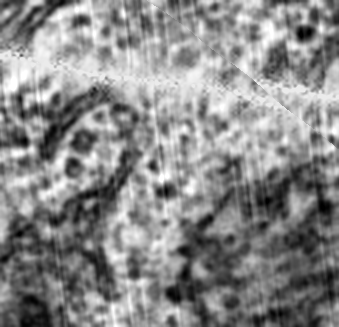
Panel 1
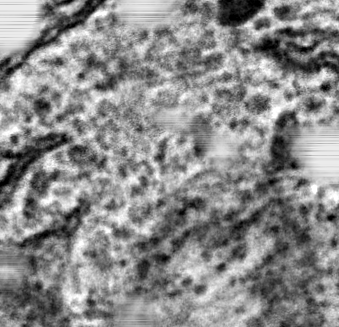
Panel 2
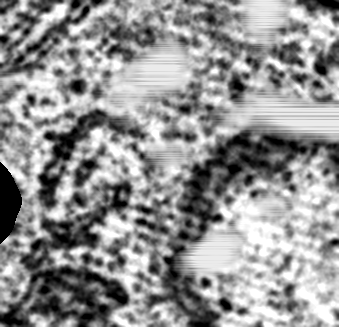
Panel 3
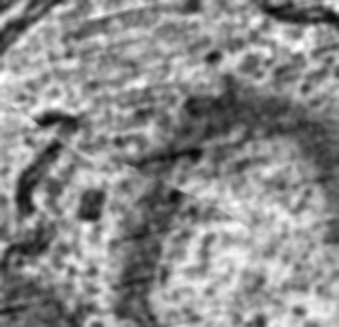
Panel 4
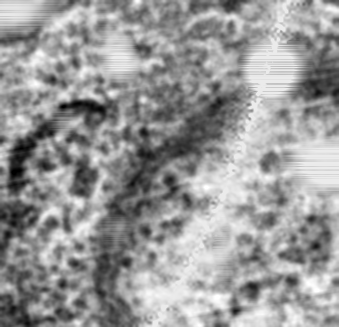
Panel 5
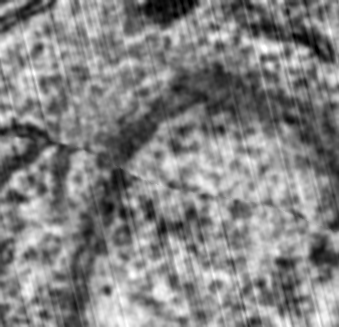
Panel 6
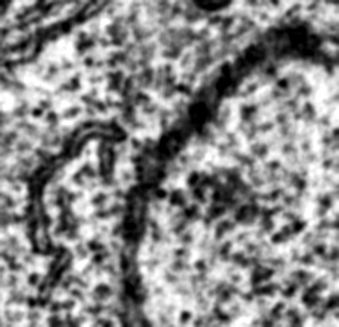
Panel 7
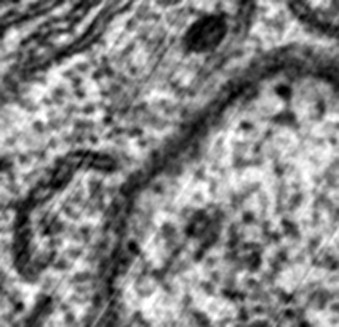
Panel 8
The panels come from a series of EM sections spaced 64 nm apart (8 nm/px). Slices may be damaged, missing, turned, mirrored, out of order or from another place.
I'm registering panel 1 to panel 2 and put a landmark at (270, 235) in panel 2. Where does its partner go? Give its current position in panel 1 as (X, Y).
(312, 193)

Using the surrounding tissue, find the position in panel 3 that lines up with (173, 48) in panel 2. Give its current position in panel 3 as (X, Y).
(201, 8)

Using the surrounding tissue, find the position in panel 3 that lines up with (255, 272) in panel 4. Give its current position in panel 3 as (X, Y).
(282, 252)

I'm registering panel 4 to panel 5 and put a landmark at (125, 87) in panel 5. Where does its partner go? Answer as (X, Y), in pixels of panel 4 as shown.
(95, 97)

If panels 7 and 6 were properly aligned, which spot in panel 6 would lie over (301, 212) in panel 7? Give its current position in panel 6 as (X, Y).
(246, 244)

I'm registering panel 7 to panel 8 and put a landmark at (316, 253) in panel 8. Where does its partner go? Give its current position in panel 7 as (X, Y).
(327, 214)

